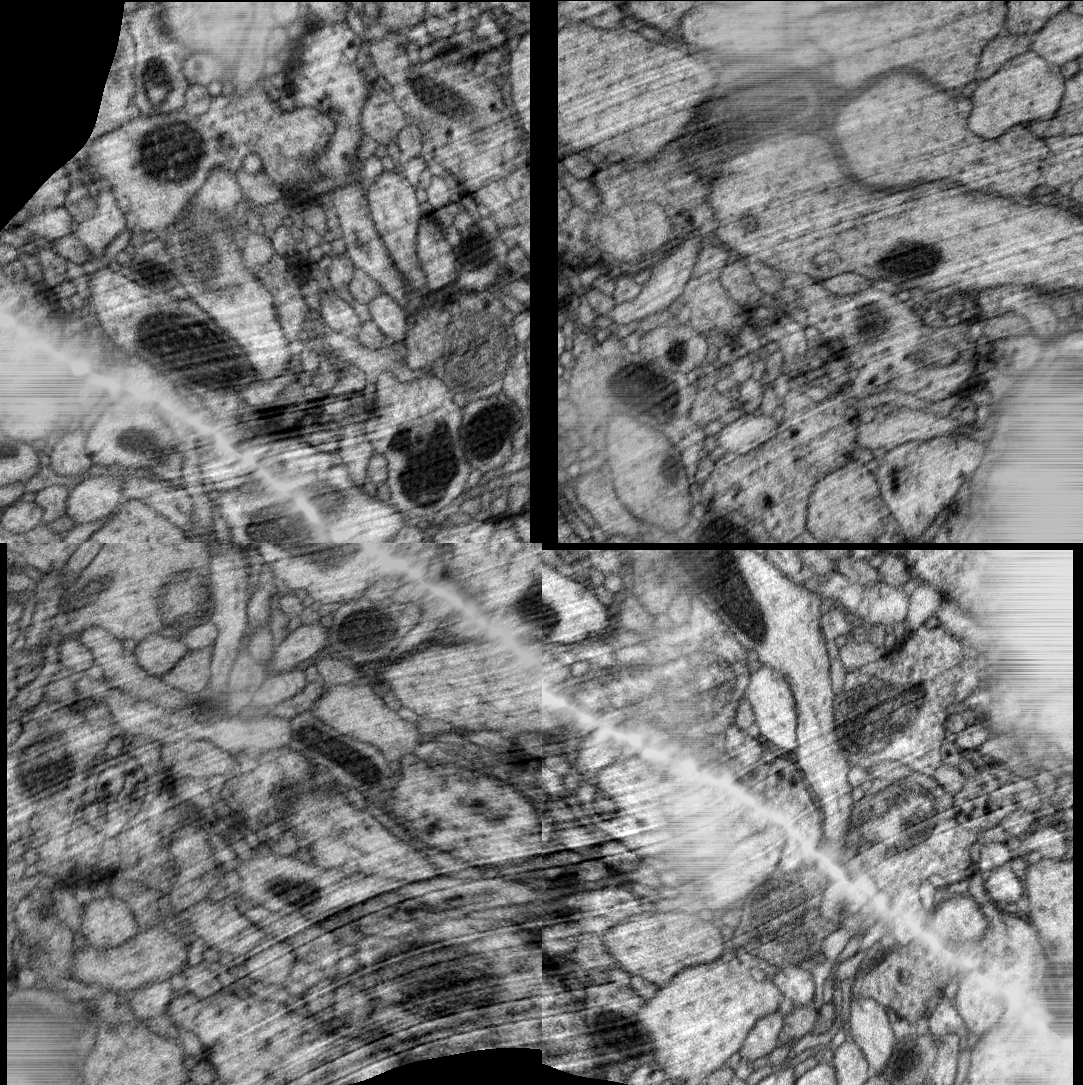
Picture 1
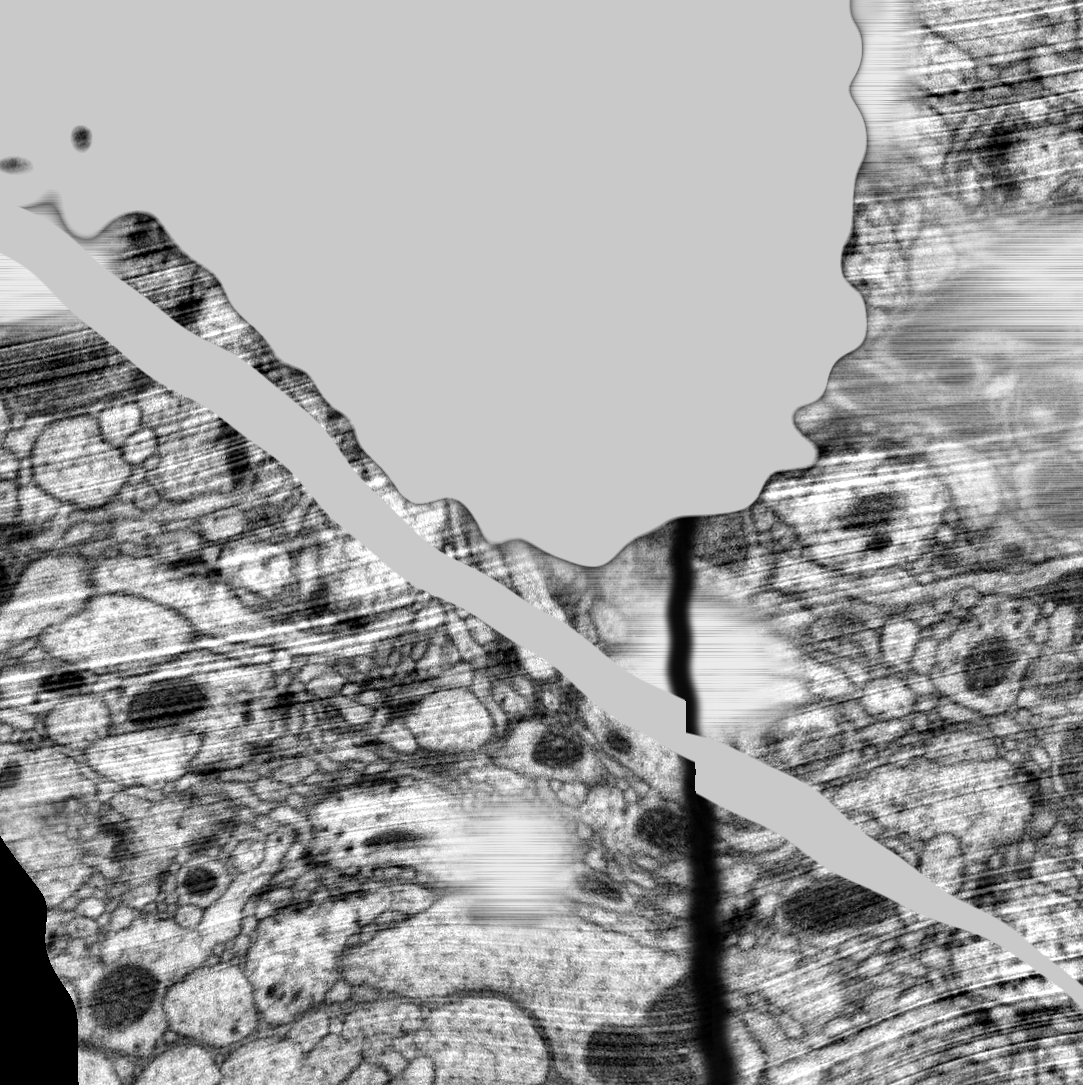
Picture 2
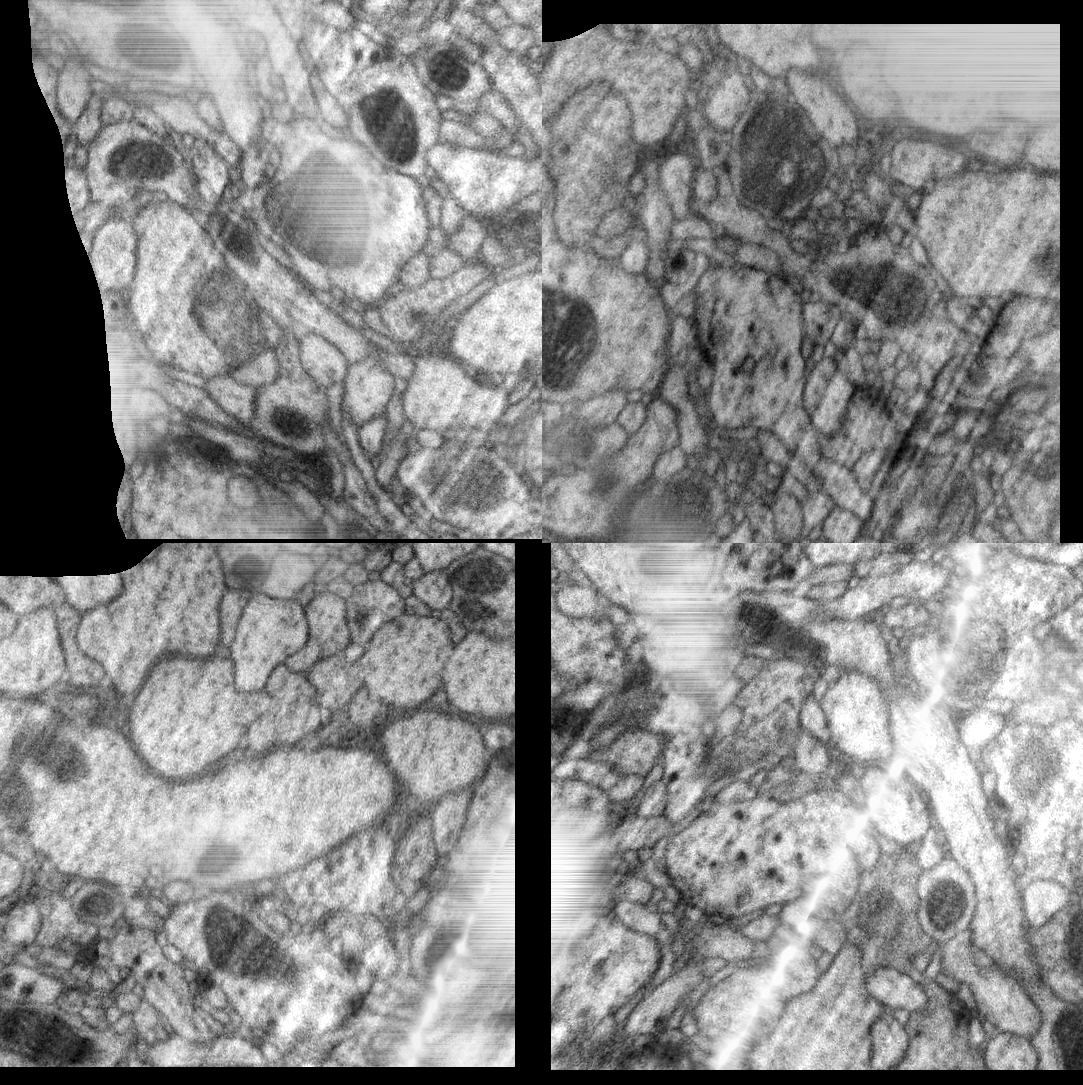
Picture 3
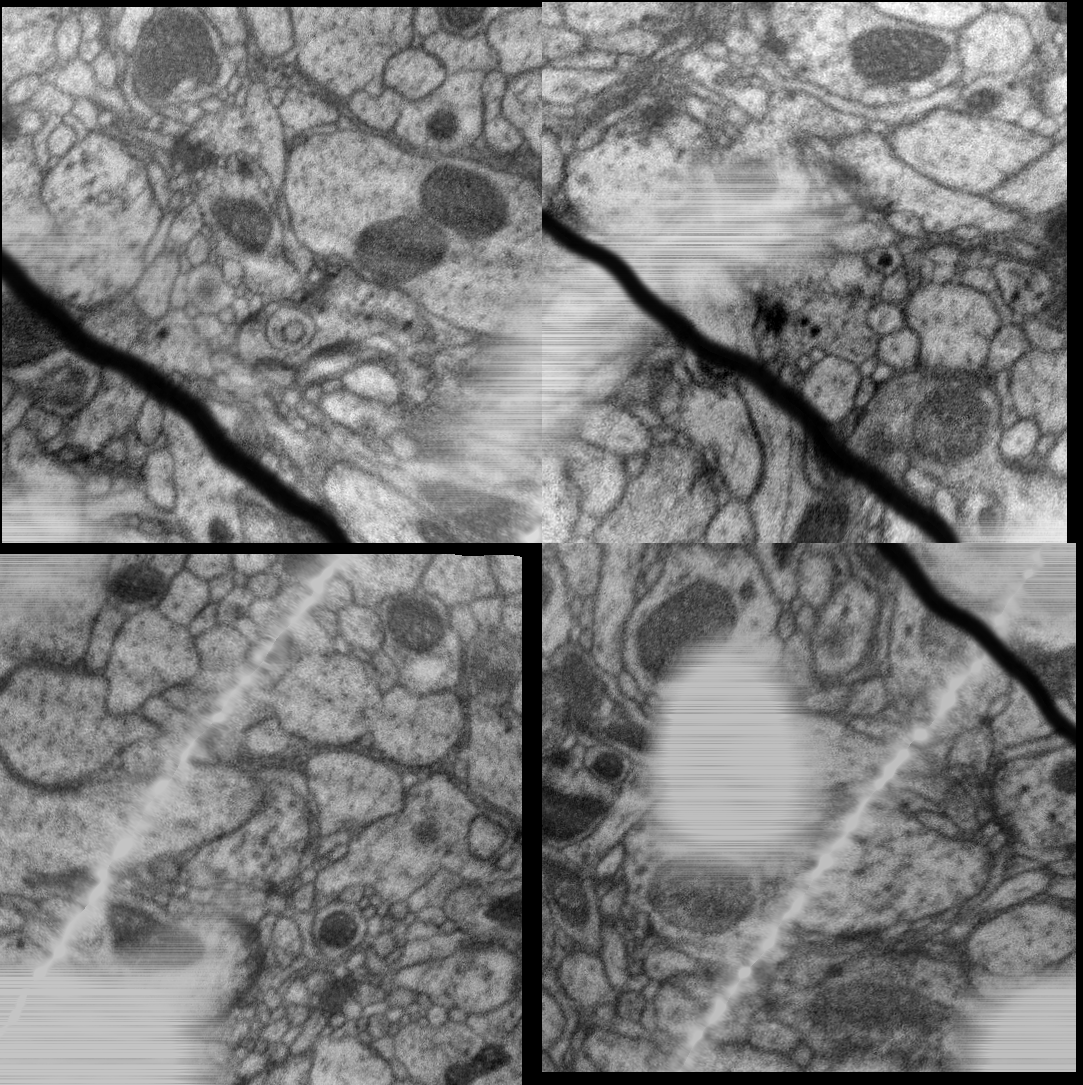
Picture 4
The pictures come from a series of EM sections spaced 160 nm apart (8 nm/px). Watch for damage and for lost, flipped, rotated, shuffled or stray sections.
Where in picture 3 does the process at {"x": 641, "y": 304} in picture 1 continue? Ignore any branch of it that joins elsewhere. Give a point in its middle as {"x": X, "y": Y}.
{"x": 24, "y": 923}

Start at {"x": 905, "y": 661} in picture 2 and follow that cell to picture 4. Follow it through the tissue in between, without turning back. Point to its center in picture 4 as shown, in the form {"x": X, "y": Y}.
{"x": 157, "y": 472}

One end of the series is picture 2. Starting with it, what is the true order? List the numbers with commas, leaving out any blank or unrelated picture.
2, 4, 3, 1

